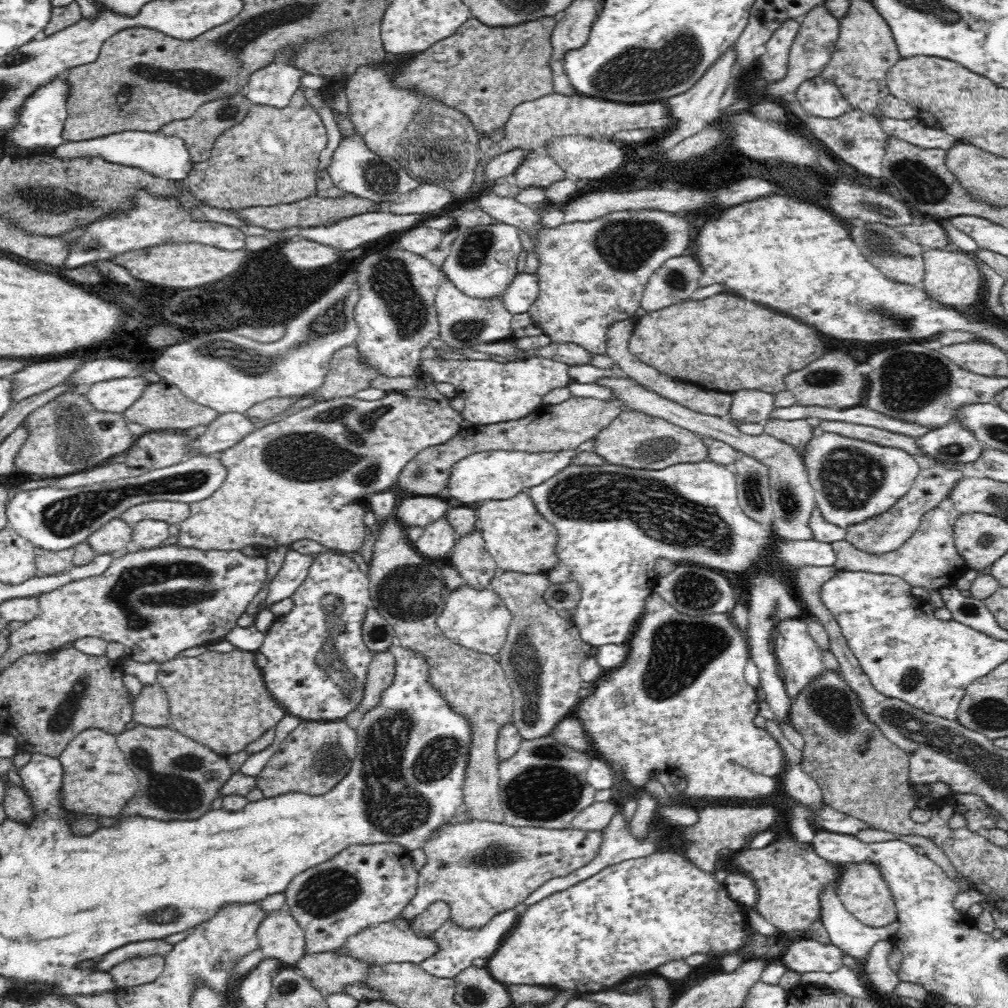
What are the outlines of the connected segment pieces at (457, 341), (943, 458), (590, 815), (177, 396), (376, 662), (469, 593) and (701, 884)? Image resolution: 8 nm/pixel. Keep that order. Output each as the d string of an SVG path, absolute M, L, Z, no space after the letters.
M447 275L435 296L440 336L445 344L455 348L470 348L483 342L508 340L513 337L513 314L504 306L503 296L474 298L462 293Z
M953 421L922 437L914 437L914 443L925 456L954 467L969 466L983 448L970 429Z
M594 801L594 804L587 806L574 817L571 826L580 831L604 830L621 807L622 805L613 803L613 801Z
M161 380L158 383L150 383L142 396L127 408L123 415L128 422L138 422L147 431L192 432L196 426L208 426L219 412L190 400L178 387Z
M388 650L375 653L367 668L362 700L356 708L363 716L381 705L382 693L394 682L395 656Z
M463 585L445 598L445 607L438 616L438 627L458 645L487 655L498 654L506 642L513 617L502 597L492 588L472 589Z
M656 851L650 856L642 858L625 860L624 862L613 864L603 868L598 874L575 884L562 892L555 892L536 904L530 905L528 910L519 916L512 932L503 940L502 946L493 954L491 959L487 960L486 969L488 973L498 983L506 984L532 984L544 988L552 988L556 991L566 991L572 989L580 996L611 990L616 984L626 982L635 978L636 974L642 972L657 971L659 966L670 963L672 960L686 959L696 952L712 956L722 956L732 950L738 950L744 944L746 932L752 931L745 920L745 908L738 904L727 890L724 890L722 884L714 880L714 874L706 874L702 869L696 867L686 857L677 853Z

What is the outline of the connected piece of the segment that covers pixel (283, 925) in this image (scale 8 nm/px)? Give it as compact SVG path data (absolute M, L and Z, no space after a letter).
M272 911L260 923L257 933L259 938L259 949L270 959L296 966L306 954L305 932L298 924L298 921L288 912Z

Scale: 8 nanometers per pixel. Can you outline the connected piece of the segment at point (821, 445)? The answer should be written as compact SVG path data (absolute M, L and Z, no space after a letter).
M827 432L819 435L813 433L811 439L806 441L802 455L810 485L815 491L817 509L826 523L844 529L876 520L882 514L890 512L894 503L912 490L912 485L925 464L895 446L874 444Z

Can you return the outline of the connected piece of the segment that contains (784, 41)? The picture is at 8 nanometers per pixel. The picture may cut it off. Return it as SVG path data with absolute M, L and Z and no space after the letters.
M786 20L782 28L774 32L774 36L766 42L766 52L758 58L761 68L769 81L780 81L788 74L789 52L798 35L800 20Z

